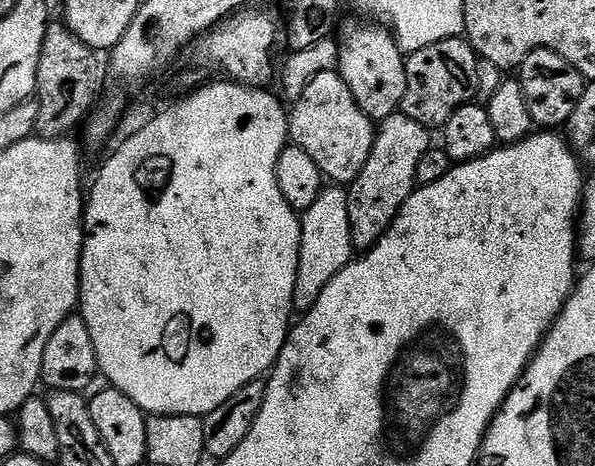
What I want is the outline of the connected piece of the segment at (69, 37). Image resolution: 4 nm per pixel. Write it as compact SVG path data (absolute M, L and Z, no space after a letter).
M65 23L50 24L44 35L44 51L38 72L38 118L35 134L46 141L57 137L70 137L73 129L78 124L79 128L99 104L98 96L109 77L109 52L88 47L88 43L81 41Z

